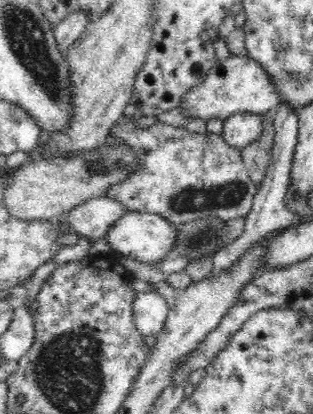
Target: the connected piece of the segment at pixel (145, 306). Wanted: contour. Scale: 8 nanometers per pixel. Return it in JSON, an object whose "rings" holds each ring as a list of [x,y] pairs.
{"rings":[[[157,291],[137,293],[133,301],[133,323],[144,337],[157,336],[163,331],[168,316],[168,303]]]}

